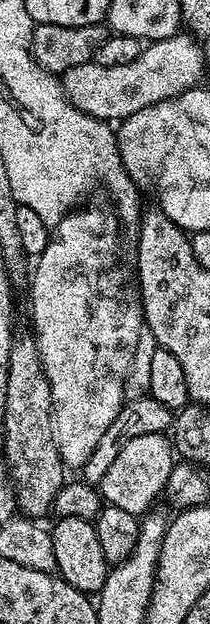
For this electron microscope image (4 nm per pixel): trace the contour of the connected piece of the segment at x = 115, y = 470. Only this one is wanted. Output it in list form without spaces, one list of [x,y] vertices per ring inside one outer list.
[[[146,433],[146,437],[134,437],[134,441],[126,441],[122,445],[122,453],[114,457],[110,469],[106,469],[106,477],[98,484],[103,502],[109,507],[126,509],[126,513],[140,517],[153,510],[152,503],[164,494],[164,486],[172,472],[174,448],[167,434]]]

